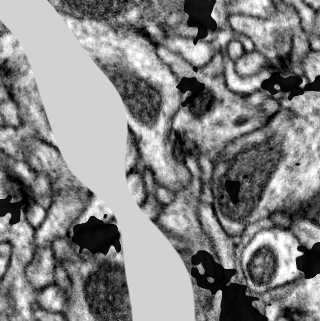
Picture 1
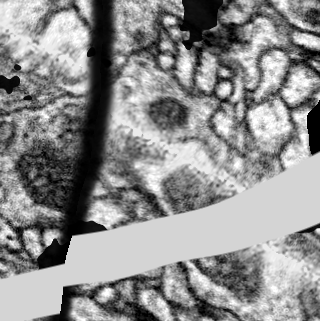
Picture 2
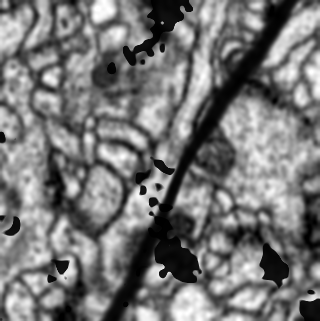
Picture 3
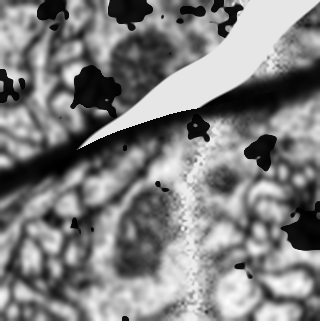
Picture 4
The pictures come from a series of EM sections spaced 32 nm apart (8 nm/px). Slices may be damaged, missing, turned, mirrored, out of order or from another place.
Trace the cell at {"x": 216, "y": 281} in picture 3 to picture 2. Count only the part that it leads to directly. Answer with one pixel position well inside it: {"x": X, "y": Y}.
{"x": 244, "y": 45}

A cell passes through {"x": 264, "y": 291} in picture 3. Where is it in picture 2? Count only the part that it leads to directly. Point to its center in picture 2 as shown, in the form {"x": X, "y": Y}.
{"x": 278, "y": 65}

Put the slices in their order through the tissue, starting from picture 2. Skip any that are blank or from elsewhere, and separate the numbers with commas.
2, 4, 1, 3

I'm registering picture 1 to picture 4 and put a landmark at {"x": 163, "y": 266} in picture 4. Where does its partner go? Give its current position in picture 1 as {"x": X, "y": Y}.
{"x": 132, "y": 59}

